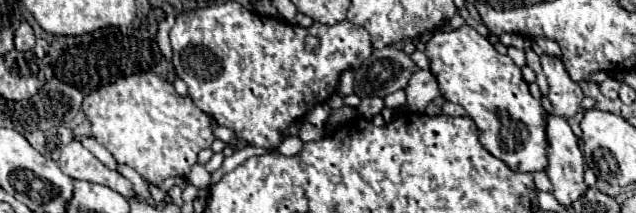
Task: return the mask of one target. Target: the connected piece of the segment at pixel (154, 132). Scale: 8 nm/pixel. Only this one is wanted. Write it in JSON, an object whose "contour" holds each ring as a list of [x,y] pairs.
{"contour":[[[153,71],[135,73],[129,77],[121,77],[111,85],[99,87],[95,93],[87,95],[83,101],[83,111],[91,121],[93,137],[115,157],[117,163],[125,163],[133,167],[143,179],[153,185],[159,185],[167,177],[187,175],[189,169],[197,163],[197,153],[213,143],[213,119],[205,115],[201,109],[193,105],[187,97],[179,97],[169,81],[163,81]]]}

